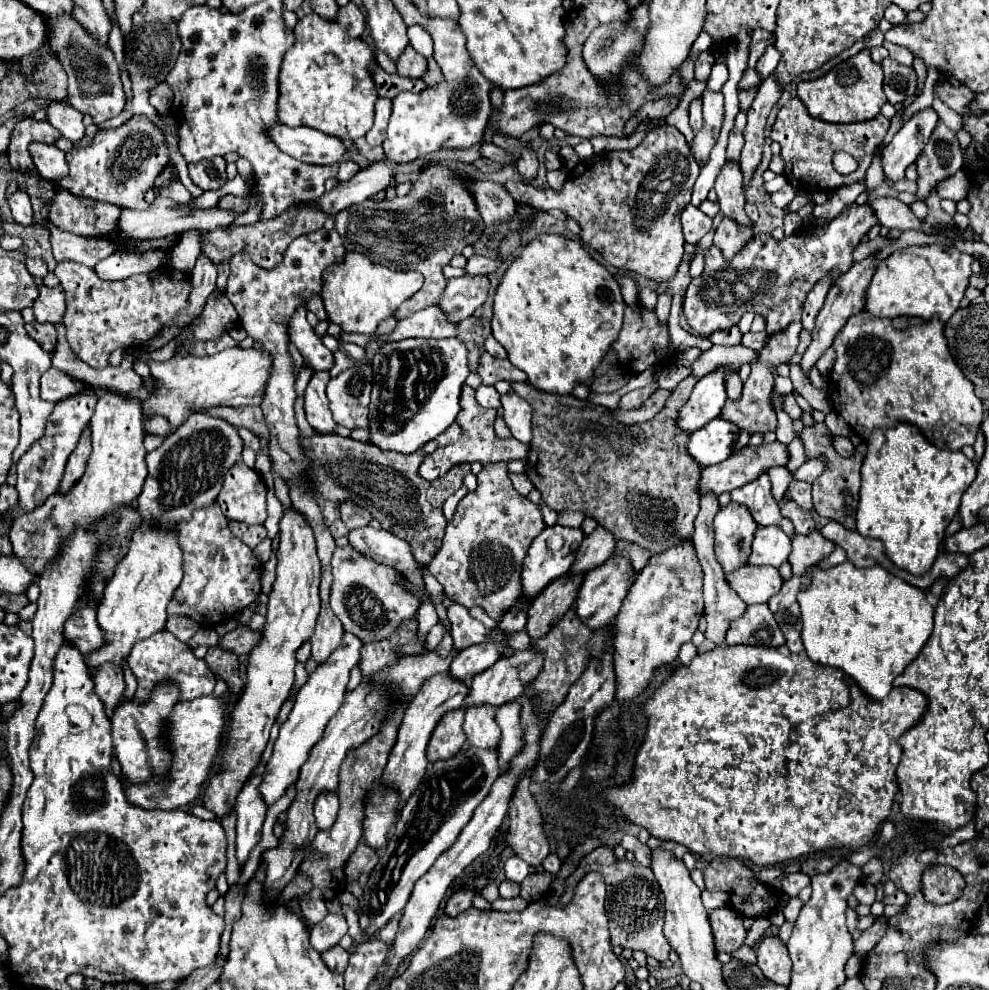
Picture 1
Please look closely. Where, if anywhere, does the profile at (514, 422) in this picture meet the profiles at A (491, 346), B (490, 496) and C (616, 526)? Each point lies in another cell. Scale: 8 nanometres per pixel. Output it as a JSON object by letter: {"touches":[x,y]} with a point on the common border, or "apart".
{"A":"apart","B":"apart","C":{"touches":[530,408]}}

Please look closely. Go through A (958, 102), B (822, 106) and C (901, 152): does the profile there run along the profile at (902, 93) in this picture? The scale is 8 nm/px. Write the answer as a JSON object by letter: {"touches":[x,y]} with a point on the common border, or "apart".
{"A":"apart","B":{"touches":[882,82]},"C":"apart"}

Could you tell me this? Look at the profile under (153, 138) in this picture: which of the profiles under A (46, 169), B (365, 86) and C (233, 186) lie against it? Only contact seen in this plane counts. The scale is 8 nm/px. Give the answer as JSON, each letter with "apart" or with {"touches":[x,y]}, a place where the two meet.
{"A":{"touches":[67,167]},"B":"apart","C":"apart"}

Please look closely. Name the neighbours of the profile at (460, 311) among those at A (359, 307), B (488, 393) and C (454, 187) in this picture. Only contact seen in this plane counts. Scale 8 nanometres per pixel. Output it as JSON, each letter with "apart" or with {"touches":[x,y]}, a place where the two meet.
{"A":"apart","B":"apart","C":{"touches":[442,291]}}

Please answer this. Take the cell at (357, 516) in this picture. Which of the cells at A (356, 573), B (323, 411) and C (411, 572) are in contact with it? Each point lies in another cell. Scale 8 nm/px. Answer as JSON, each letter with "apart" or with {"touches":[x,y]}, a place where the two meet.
{"A":"apart","B":"apart","C":{"touches":[359,526]}}

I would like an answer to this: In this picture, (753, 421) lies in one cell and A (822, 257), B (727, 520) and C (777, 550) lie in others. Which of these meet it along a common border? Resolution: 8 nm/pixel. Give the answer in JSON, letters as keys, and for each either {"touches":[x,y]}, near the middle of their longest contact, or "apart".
{"A":{"touches":[785,328]},"B":"apart","C":"apart"}

